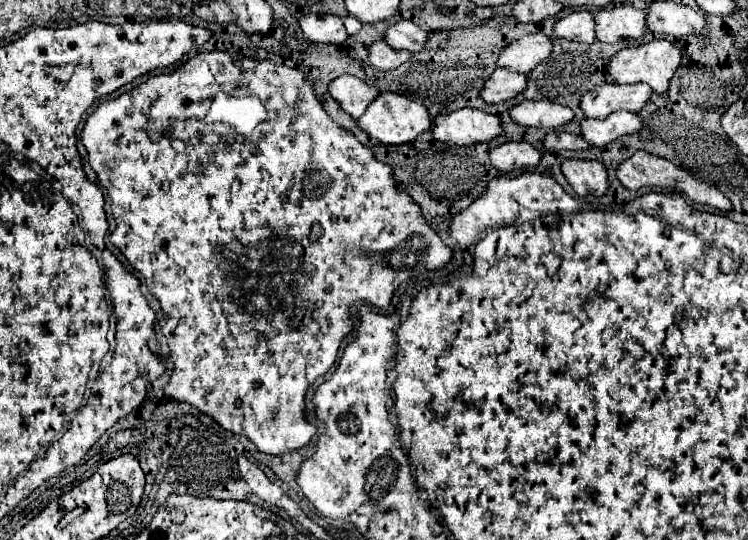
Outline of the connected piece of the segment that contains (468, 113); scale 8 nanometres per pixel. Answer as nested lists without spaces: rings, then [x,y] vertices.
[[[460,109],[450,115],[440,115],[434,119],[432,135],[434,139],[448,145],[476,145],[492,141],[504,133],[502,121],[496,115],[478,109]]]

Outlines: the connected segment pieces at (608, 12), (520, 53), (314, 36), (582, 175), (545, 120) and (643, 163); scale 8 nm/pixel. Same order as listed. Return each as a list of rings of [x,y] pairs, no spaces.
[[[634,7],[604,9],[596,15],[596,33],[604,43],[618,43],[624,39],[640,39],[646,27],[646,11]]]
[[[532,33],[518,41],[514,41],[510,47],[504,49],[504,55],[500,55],[498,65],[506,67],[510,71],[530,73],[536,65],[540,65],[544,59],[550,57],[554,47],[552,37],[544,33]]]
[[[306,15],[300,19],[300,27],[304,31],[304,35],[314,41],[314,43],[334,43],[334,45],[342,45],[348,37],[344,23],[340,17],[332,17],[332,15]]]
[[[568,159],[562,163],[562,173],[566,175],[572,189],[584,195],[604,195],[610,187],[608,171],[600,161],[582,161],[582,159]]]
[[[524,101],[510,109],[510,117],[524,127],[560,129],[574,119],[574,111],[552,101]]]
[[[636,151],[630,159],[626,159],[622,165],[618,165],[618,179],[620,183],[626,187],[626,189],[632,189],[632,191],[638,191],[640,187],[662,187],[662,189],[670,189],[670,191],[682,191],[684,195],[688,195],[694,203],[700,203],[700,205],[710,205],[710,207],[716,207],[720,211],[730,211],[732,209],[732,203],[730,199],[726,199],[718,187],[710,185],[710,183],[704,183],[704,181],[698,181],[696,177],[692,177],[688,171],[676,167],[674,163],[670,163],[668,159],[662,159],[662,157],[656,157],[656,155],[650,155],[646,151]]]

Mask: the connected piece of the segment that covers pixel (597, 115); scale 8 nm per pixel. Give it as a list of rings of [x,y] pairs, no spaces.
[[[644,83],[634,85],[600,85],[582,97],[582,111],[590,119],[606,119],[618,109],[638,113],[650,99],[652,89]]]

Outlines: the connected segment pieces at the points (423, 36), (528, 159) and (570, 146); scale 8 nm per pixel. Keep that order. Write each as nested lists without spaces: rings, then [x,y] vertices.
[[[400,21],[392,27],[388,27],[384,41],[392,47],[392,49],[406,49],[410,53],[418,53],[426,47],[428,43],[428,33],[418,27],[412,21]]]
[[[526,141],[504,143],[490,151],[492,165],[506,173],[520,169],[520,167],[536,167],[540,163],[540,157],[542,157],[540,151]]]
[[[554,131],[550,135],[546,135],[544,145],[548,149],[556,149],[556,151],[576,151],[576,149],[590,149],[592,143],[588,143],[582,135],[570,135],[564,131]]]

